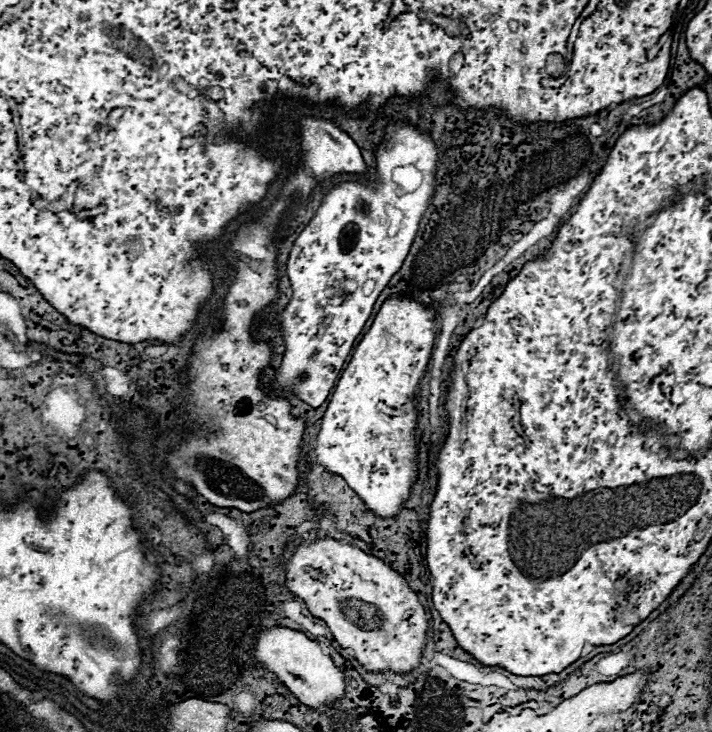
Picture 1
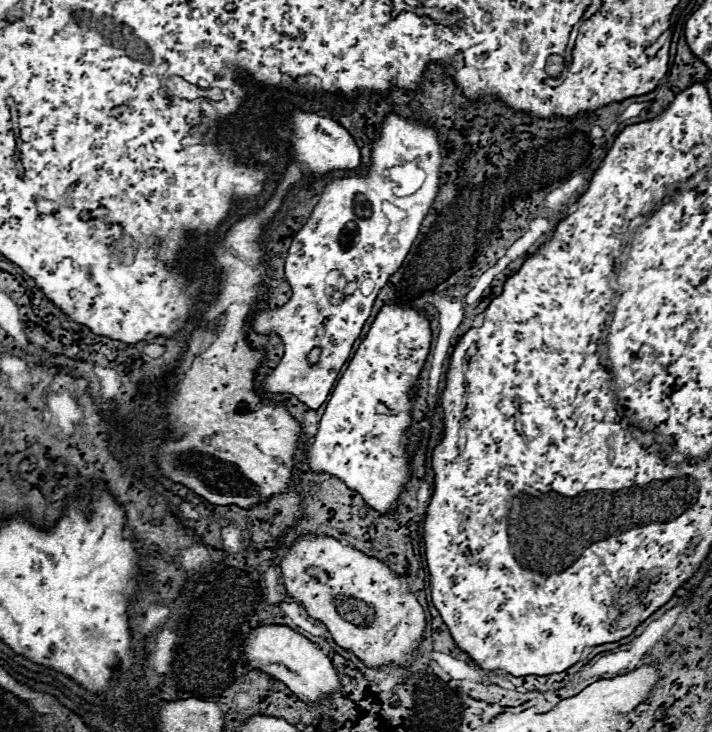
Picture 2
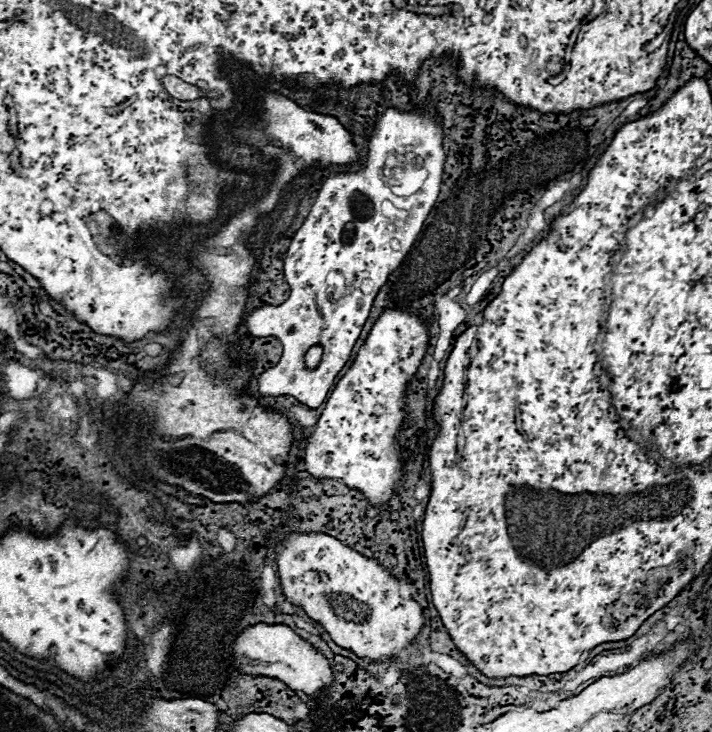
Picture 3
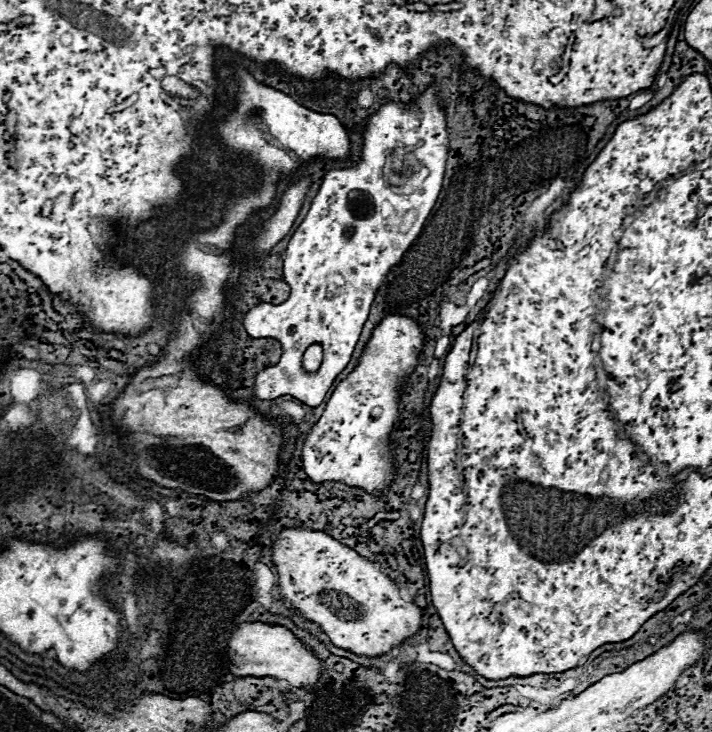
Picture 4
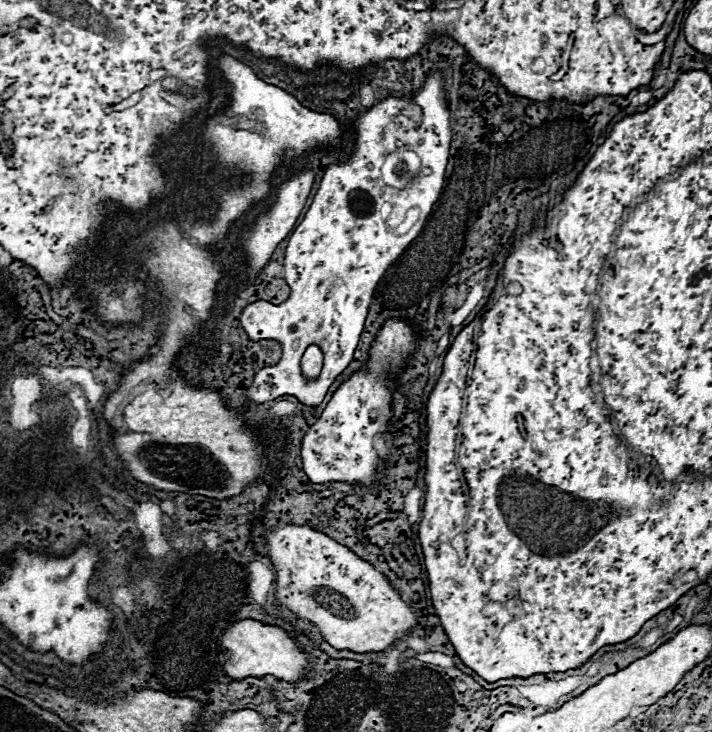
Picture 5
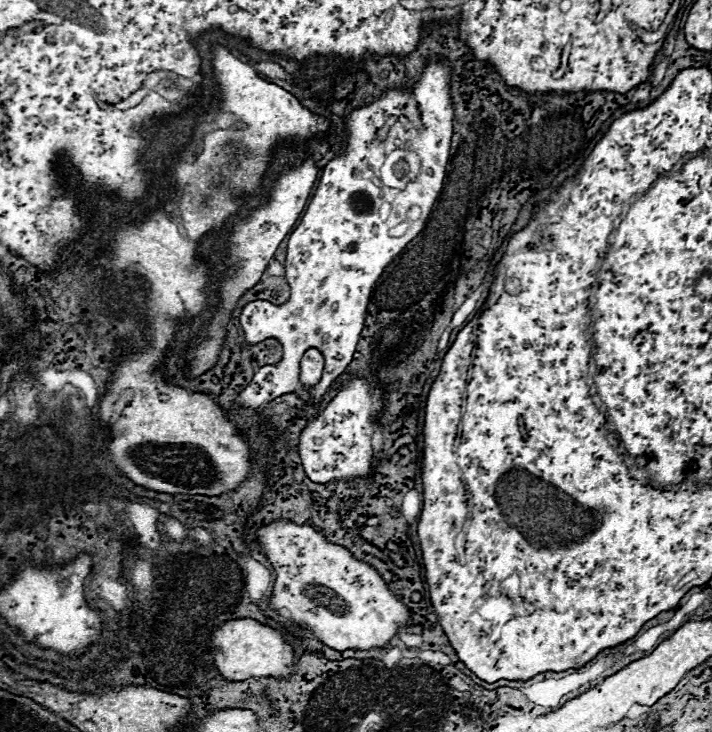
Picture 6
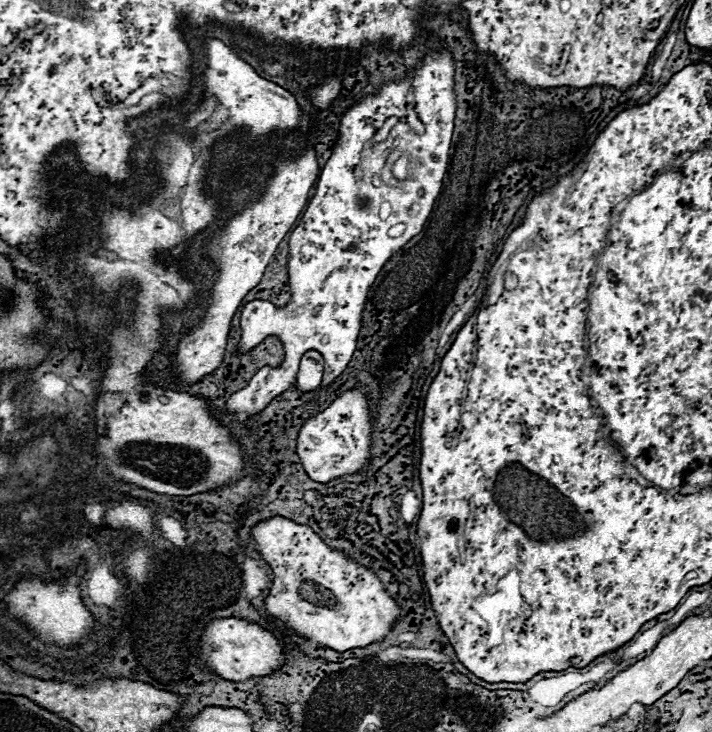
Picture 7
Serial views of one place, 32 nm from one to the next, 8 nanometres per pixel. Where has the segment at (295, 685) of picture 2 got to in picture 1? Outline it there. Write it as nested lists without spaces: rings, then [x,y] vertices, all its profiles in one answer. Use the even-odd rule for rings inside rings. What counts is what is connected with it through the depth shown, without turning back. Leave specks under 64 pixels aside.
[[[270,628],[262,632],[258,636],[258,642],[254,644],[254,658],[270,672],[274,672],[296,694],[296,698],[302,704],[318,712],[332,708],[338,700],[346,696],[344,674],[334,664],[334,660],[322,652],[320,642],[310,640],[304,632],[288,628]]]

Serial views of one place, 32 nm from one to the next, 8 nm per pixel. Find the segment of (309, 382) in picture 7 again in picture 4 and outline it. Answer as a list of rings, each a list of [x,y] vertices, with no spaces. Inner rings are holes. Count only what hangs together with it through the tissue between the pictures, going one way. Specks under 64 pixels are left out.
[[[312,344],[306,354],[304,354],[304,370],[306,372],[316,372],[320,368],[320,362],[322,362],[322,348],[318,344]]]

